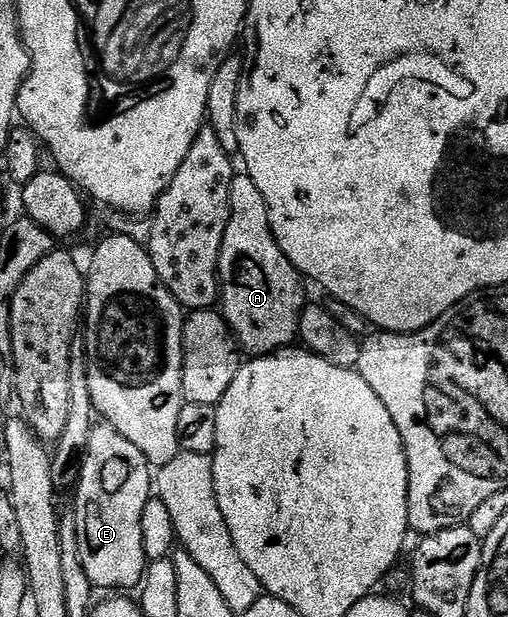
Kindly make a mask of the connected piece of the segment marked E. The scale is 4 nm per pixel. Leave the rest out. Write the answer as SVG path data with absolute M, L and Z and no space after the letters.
M100 421L91 430L89 448L83 458L82 474L73 496L80 560L94 589L136 589L142 583L148 560L142 541L141 517L152 494L153 470L141 448L137 448L137 444L129 444L129 440L125 440L125 436L117 432L117 428Z

